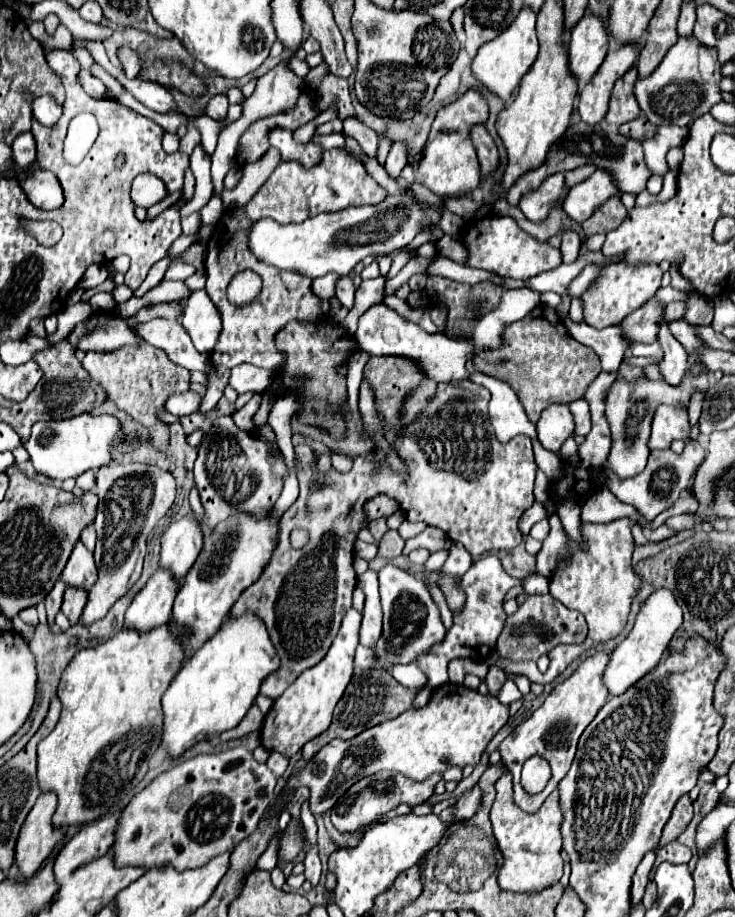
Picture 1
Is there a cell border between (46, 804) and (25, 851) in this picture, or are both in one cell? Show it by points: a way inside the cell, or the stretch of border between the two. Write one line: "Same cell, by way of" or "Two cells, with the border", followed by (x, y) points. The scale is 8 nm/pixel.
Same cell, by way of (33, 827)

